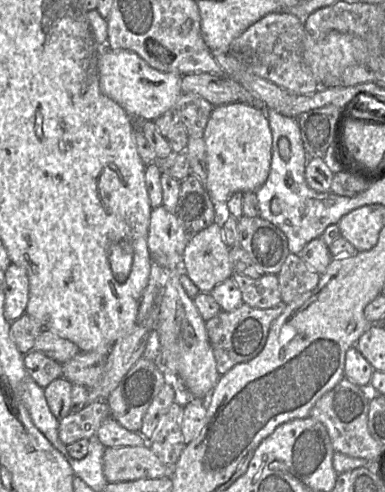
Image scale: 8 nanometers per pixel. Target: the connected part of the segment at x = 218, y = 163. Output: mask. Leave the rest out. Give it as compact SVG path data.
M240 102L215 106L204 130L208 175L206 189L219 207L235 192L254 192L267 180L272 157L272 133L261 104Z

